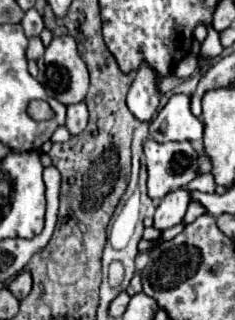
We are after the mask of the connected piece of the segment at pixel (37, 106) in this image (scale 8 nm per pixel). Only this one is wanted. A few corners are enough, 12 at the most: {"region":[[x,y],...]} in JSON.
{"region":[[31,101],[33,119],[53,119],[55,113],[47,101]]}

